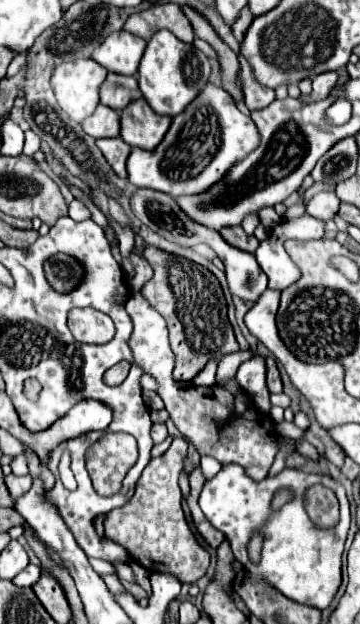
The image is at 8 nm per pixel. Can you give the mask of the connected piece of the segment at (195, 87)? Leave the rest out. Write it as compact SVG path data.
M160 29L148 41L148 47L144 51L144 57L138 69L138 83L144 99L158 115L174 117L174 115L180 115L200 95L206 83L210 83L210 75L212 75L210 61L200 49L196 49L194 45L182 43L170 31Z

